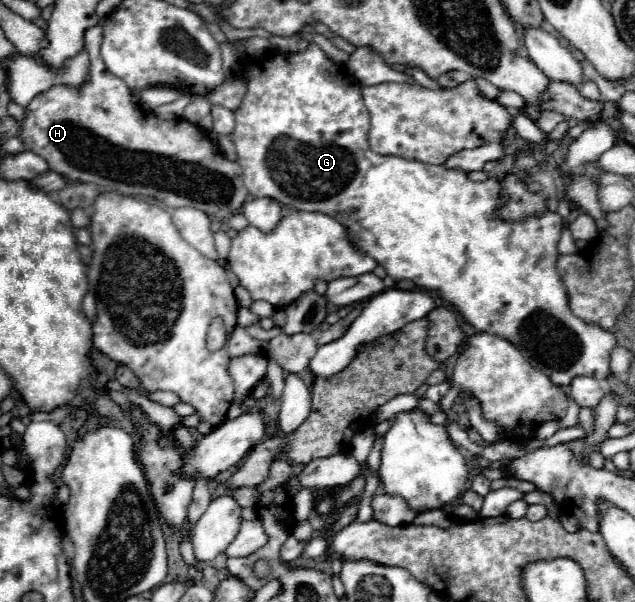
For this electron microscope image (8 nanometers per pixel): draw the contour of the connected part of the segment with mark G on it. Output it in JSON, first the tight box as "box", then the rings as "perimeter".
{"box":[234,42,616,386],"perimeter":[[[310,42],[306,50],[294,52],[294,54],[280,54],[280,52],[272,52],[272,56],[264,56],[258,58],[256,62],[252,62],[252,72],[240,74],[246,80],[246,94],[242,104],[234,110],[236,116],[236,128],[234,128],[234,146],[236,146],[236,154],[238,154],[238,164],[244,170],[244,186],[250,190],[252,196],[262,198],[268,196],[276,202],[280,202],[286,208],[292,210],[302,210],[302,212],[324,212],[336,220],[340,220],[340,224],[344,228],[348,228],[348,236],[354,244],[354,248],[358,252],[364,252],[368,256],[372,256],[380,266],[386,268],[388,276],[392,276],[396,282],[398,280],[412,280],[418,288],[424,290],[434,290],[438,292],[444,300],[448,300],[450,304],[456,306],[456,310],[480,332],[488,332],[488,334],[498,334],[500,338],[510,340],[526,360],[530,360],[536,368],[540,368],[546,376],[552,378],[554,384],[558,386],[568,386],[570,380],[574,376],[596,376],[596,378],[606,378],[610,374],[608,370],[608,356],[612,352],[612,348],[616,346],[616,338],[608,332],[602,330],[600,326],[592,326],[582,322],[580,318],[576,318],[570,308],[568,308],[568,294],[566,288],[556,272],[556,260],[558,260],[558,250],[556,244],[560,240],[560,232],[562,232],[562,220],[556,212],[546,210],[542,216],[538,218],[528,218],[522,222],[504,222],[494,218],[494,212],[500,208],[502,198],[500,198],[500,182],[496,178],[488,178],[486,182],[470,182],[466,178],[466,172],[460,170],[448,170],[444,166],[434,166],[434,164],[424,164],[420,160],[406,160],[406,158],[396,158],[396,156],[382,156],[370,150],[368,146],[368,128],[370,128],[370,116],[368,110],[362,102],[362,86],[350,78],[350,72],[344,66],[338,66],[336,62],[332,62],[318,44]]]}

